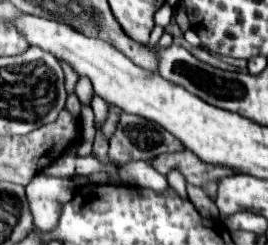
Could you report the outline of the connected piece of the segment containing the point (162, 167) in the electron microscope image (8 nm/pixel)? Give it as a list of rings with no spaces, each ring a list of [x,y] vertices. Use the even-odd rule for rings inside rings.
[[[188,149],[180,153],[168,153],[164,157],[156,157],[152,161],[152,167],[162,175],[166,175],[172,167],[178,167],[186,177],[186,181],[196,187],[204,187],[208,185],[208,181],[232,175],[232,169],[224,169],[224,165],[208,165]]]

